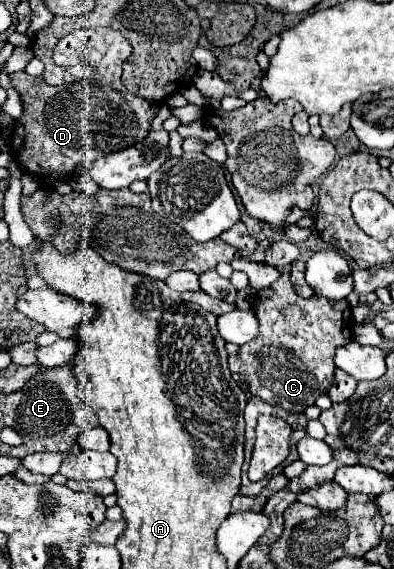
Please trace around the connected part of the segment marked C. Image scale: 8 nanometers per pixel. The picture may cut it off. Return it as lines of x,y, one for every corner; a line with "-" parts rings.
283,271
281,279
271,287
275,289
275,295
269,301
253,301
261,325
259,335
241,345
237,355
229,357
229,369
231,373
245,375
251,393
259,395
265,403
299,413
313,405
315,399
327,393
329,385
333,385
333,353
337,345
345,345
353,339
353,315
347,301
325,301
325,297
317,295
305,299
297,295
289,271

